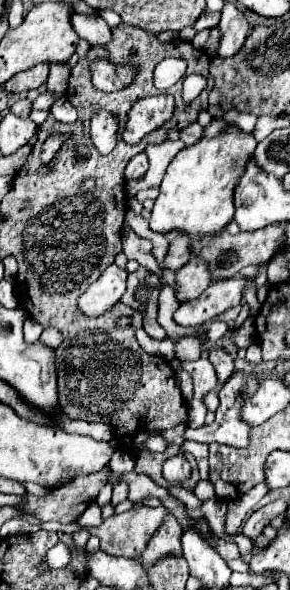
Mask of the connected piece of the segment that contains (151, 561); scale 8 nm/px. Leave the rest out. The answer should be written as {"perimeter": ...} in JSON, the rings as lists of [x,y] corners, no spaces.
{"perimeter":[[[172,512],[166,514],[166,518],[162,520],[160,528],[154,532],[154,536],[148,540],[146,550],[140,554],[140,562],[142,566],[148,570],[150,566],[154,566],[160,558],[174,554],[174,556],[182,556],[182,548],[180,548],[180,524],[174,518]]]}

